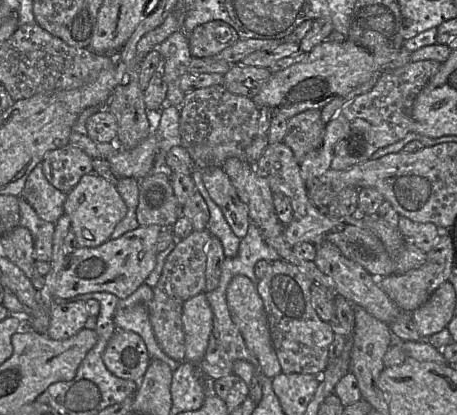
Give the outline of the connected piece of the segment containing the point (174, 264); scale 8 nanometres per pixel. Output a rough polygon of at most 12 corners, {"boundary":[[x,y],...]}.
{"boundary":[[208,229],[176,240],[148,306],[159,347],[185,360],[182,309],[205,291]]}

